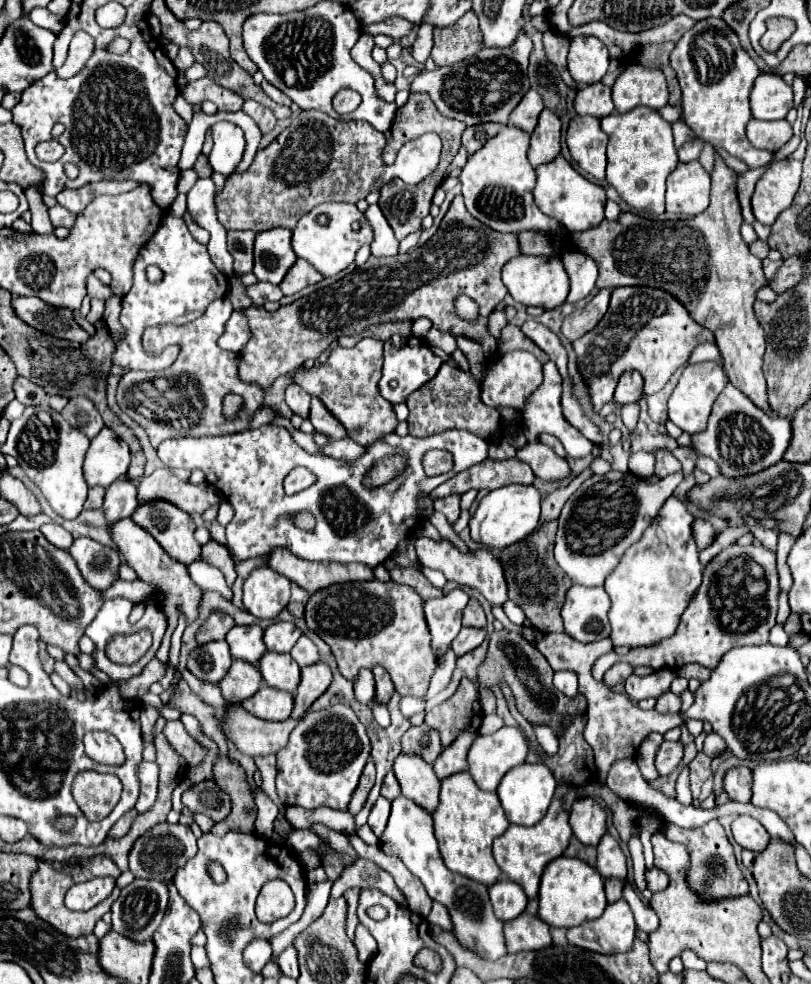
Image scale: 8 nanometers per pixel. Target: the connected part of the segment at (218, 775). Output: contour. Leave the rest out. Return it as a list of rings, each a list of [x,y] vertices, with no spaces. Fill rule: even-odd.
[[[218,756],[214,764],[214,780],[220,784],[222,790],[228,792],[232,800],[232,812],[228,814],[228,818],[214,824],[212,834],[224,836],[232,828],[252,832],[256,820],[256,804],[252,798],[252,790],[244,780],[244,772],[230,758]]]

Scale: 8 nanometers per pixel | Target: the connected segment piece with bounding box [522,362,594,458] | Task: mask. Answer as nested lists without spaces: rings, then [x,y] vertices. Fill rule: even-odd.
[[[546,362],[544,364],[544,380],[542,380],[540,388],[536,388],[536,392],[532,392],[528,396],[528,400],[524,402],[524,410],[522,410],[522,432],[526,434],[528,440],[536,440],[538,434],[548,432],[548,434],[556,436],[562,442],[562,446],[564,446],[564,450],[566,450],[566,454],[570,458],[584,458],[584,456],[592,454],[594,444],[588,438],[584,438],[580,432],[576,432],[576,428],[572,428],[568,424],[568,420],[564,420],[562,408],[560,408],[560,396],[562,396],[562,376],[560,376],[556,364]]]

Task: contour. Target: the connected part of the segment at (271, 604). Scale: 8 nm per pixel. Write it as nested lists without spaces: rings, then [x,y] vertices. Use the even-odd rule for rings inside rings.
[[[268,566],[256,568],[244,582],[244,608],[256,618],[276,618],[290,600],[290,580]]]

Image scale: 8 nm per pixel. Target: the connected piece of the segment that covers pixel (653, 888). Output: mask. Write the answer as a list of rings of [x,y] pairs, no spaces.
[[[654,866],[646,868],[644,878],[646,878],[646,884],[648,884],[650,892],[662,892],[668,886],[668,874],[658,870],[658,868],[654,868]]]

